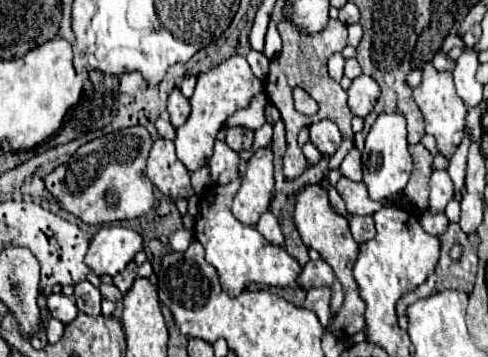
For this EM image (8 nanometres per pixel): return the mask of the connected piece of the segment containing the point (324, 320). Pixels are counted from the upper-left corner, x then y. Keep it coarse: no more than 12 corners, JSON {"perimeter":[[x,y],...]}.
{"perimeter":[[331,289],[306,292],[304,308],[312,310],[324,328],[328,326]]}

